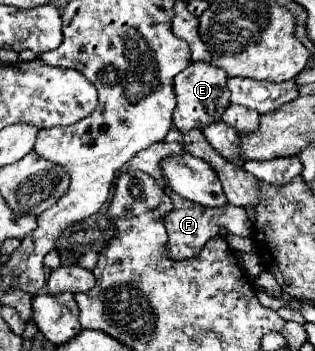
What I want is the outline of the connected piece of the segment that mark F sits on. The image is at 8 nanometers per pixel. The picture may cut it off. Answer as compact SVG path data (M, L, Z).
M165 186L165 194L173 202L173 210L169 214L165 214L165 218L163 218L165 228L167 228L167 236L169 236L167 244L165 244L167 258L171 258L171 260L195 258L199 254L201 246L207 244L209 240L213 240L215 236L219 236L221 230L225 230L227 234L253 238L253 222L249 220L245 208L235 208L231 204L225 204L221 208L205 208L205 206L199 206L199 204L195 204L191 200L181 198L169 186Z

